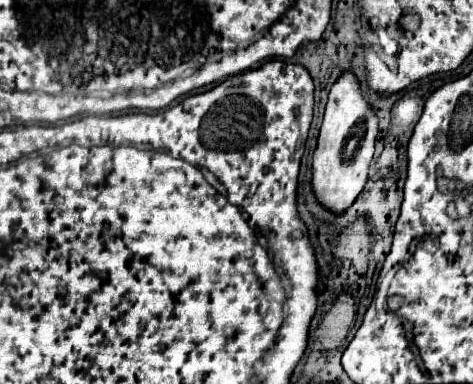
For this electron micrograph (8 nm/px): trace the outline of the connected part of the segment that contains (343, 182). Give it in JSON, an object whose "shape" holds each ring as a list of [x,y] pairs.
{"shape":[[[344,72],[330,90],[318,146],[312,158],[312,192],[316,200],[334,216],[342,216],[362,192],[368,176],[368,164],[374,156],[376,134],[378,118],[364,100],[360,82],[352,72]]]}

